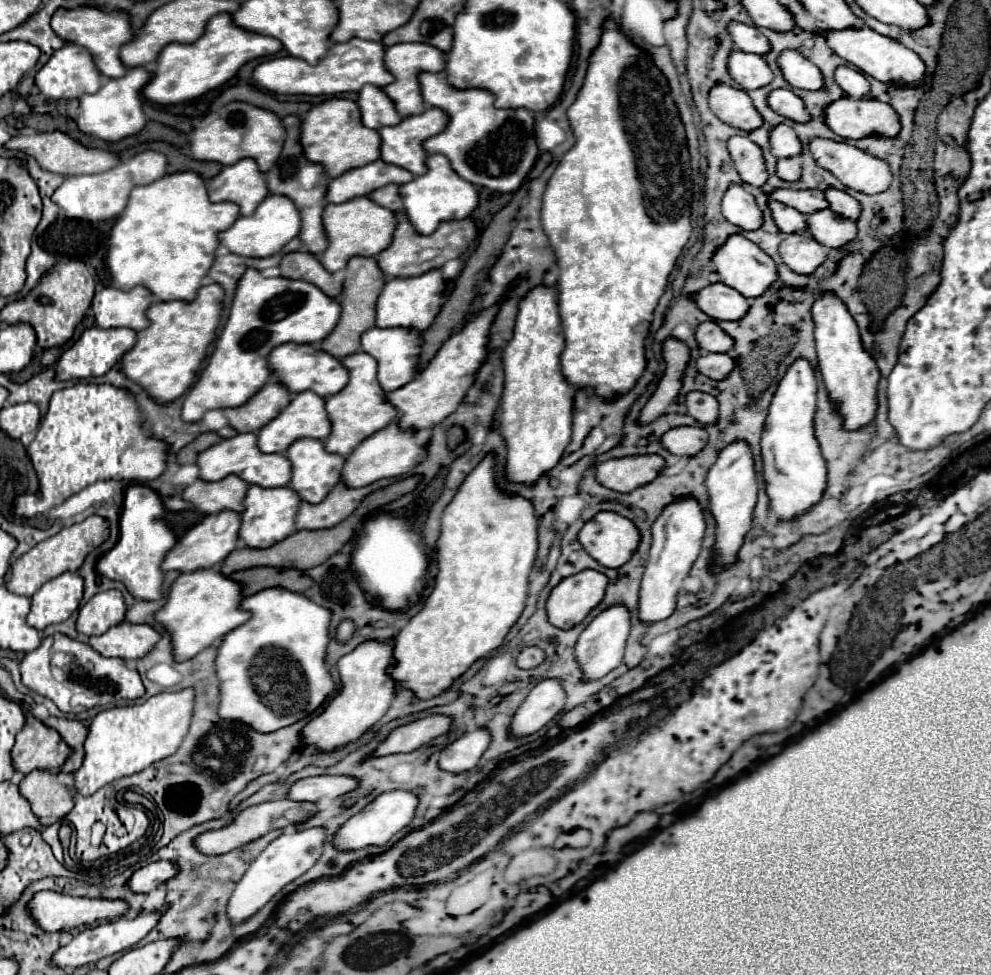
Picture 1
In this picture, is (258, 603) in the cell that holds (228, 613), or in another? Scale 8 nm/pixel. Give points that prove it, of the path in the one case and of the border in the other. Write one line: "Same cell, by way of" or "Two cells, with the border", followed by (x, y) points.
Two cells, with the border (216, 647), (228, 633), (231, 633), (236, 627), (243, 625), (251, 617), (250, 612), (240, 609), (240, 601), (243, 597)

